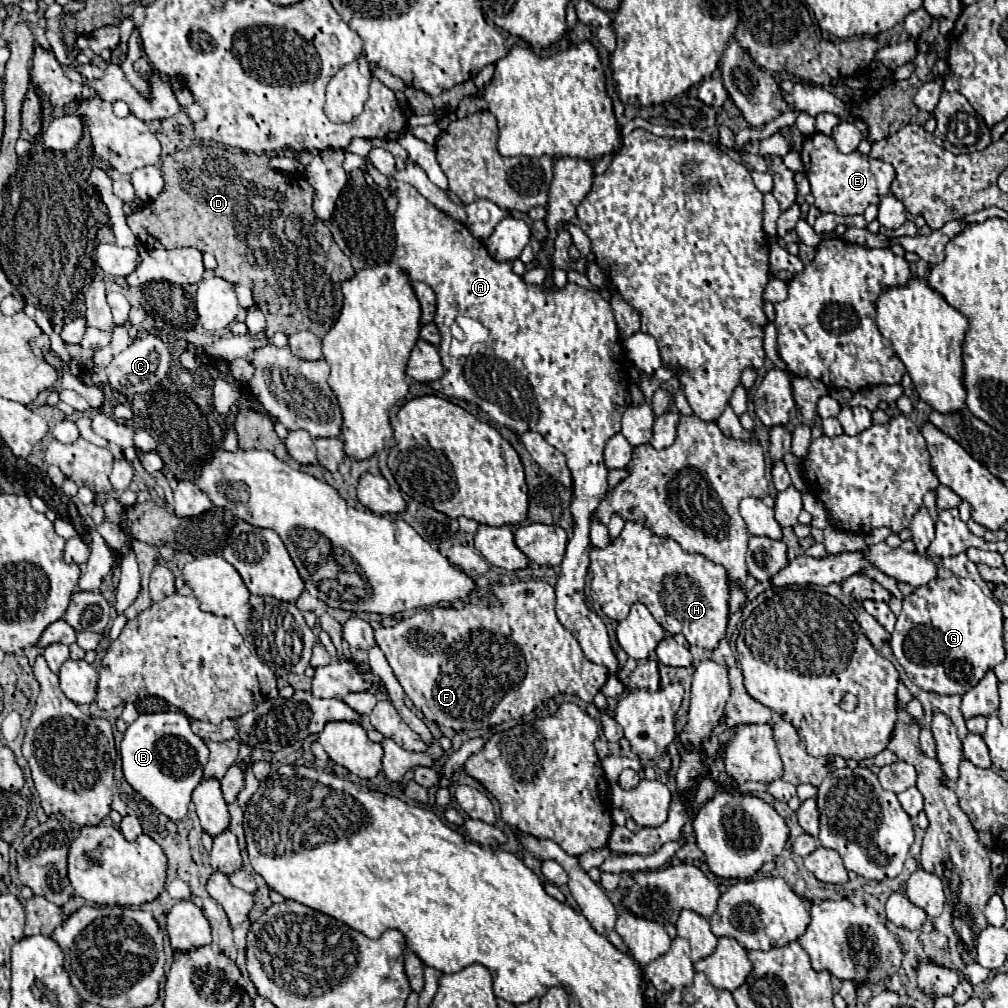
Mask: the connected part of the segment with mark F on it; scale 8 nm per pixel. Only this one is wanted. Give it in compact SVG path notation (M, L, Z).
M544 580L512 584L494 582L492 592L498 598L496 606L430 606L410 618L404 618L392 628L376 630L376 644L386 654L394 676L412 704L428 716L428 720L436 720L440 726L452 726L454 730L478 730L530 714L558 692L576 694L582 700L592 702L610 672L606 666L590 662L578 640L560 624L554 612L554 588Z

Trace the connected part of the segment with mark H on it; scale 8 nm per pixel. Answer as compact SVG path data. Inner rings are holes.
M628 520L622 534L606 548L590 552L592 600L614 620L624 620L630 606L642 602L654 620L670 634L682 634L692 646L714 650L728 624L728 576L720 564L702 554L690 554L666 536L654 534L644 520Z

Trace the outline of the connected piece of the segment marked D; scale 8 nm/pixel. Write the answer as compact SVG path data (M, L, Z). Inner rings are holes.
M190 146L162 162L164 190L152 204L126 216L130 230L146 248L198 248L210 252L218 266L216 276L248 286L254 292L256 306L266 314L268 334L298 330L310 330L318 338L324 338L330 326L338 320L342 308L342 282L354 276L350 258L340 252L330 230L326 234L326 248L322 238L316 236L316 214L312 210L314 188L302 178L274 172L268 166L268 156L256 156L246 152L232 152L222 146Z

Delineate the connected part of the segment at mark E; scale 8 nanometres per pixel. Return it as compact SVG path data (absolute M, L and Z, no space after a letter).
M820 132L804 140L804 148L800 154L804 172L812 186L812 194L816 198L814 206L820 212L832 212L838 216L864 214L864 208L868 204L880 204L880 200L890 192L890 184L896 176L890 164L864 156L858 150L852 154L842 154L830 136Z

